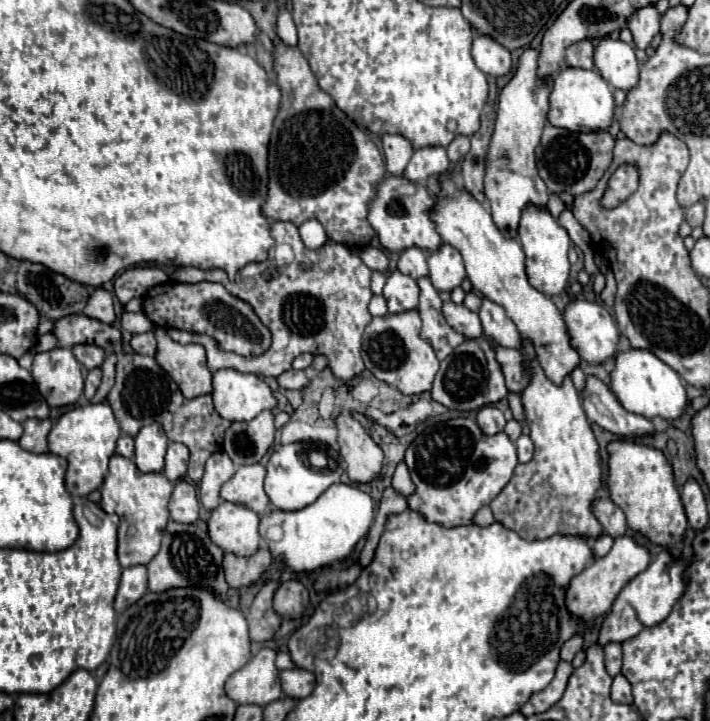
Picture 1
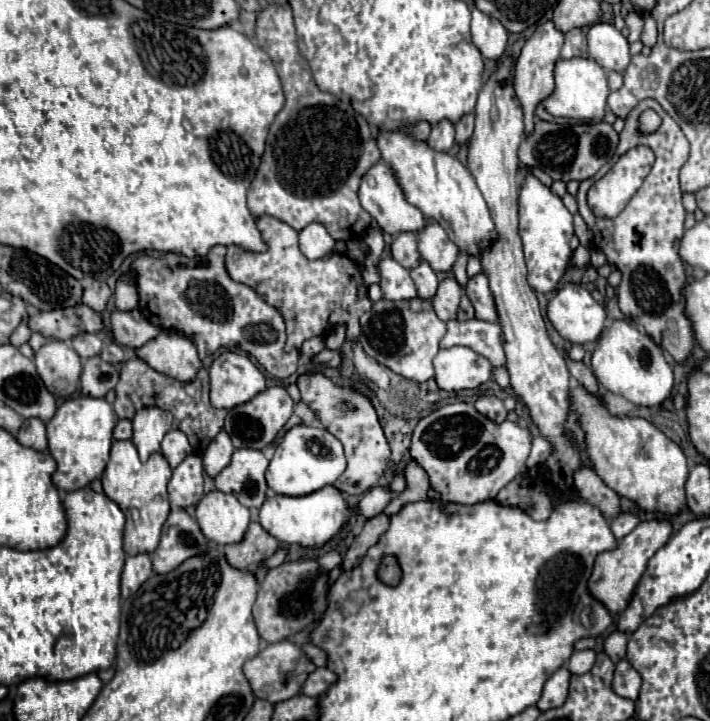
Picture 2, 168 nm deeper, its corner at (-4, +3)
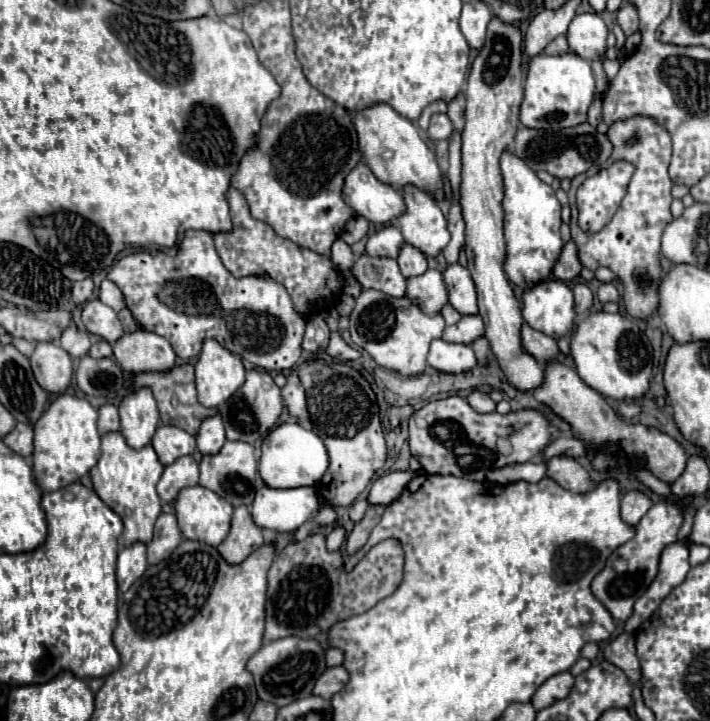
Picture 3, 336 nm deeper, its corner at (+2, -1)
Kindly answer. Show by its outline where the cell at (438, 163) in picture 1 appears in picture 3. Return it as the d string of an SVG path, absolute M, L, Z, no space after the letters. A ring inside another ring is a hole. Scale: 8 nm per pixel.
M433 114L431 116L431 124L427 128L427 134L431 140L445 140L451 136L451 132L453 132L453 124L447 114Z

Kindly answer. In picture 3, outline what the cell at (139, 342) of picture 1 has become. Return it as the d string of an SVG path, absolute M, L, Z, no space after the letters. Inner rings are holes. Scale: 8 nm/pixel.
M97 298L85 302L85 306L81 310L81 320L91 334L97 334L97 336L105 338L107 342L115 342L117 338L121 338L125 334L117 314Z

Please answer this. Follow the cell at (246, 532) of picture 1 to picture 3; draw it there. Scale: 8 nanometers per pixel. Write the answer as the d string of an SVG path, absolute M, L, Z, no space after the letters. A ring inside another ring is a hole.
M189 486L175 498L175 514L185 538L219 546L229 532L233 506L213 490Z

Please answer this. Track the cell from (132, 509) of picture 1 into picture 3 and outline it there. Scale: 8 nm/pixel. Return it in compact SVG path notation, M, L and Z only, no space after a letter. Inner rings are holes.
M107 432L101 438L101 458L89 474L97 496L123 520L125 530L121 534L119 544L121 546L131 546L133 542L147 544L153 536L153 524L161 514L161 500L155 492L155 486L163 474L163 466L153 446L149 444L143 446L141 450L133 450L131 446L127 446L121 432Z

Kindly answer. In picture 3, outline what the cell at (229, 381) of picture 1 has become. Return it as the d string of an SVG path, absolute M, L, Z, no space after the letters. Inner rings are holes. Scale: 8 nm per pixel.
M205 340L195 364L197 396L203 406L223 404L245 382L239 356L225 350L217 340Z

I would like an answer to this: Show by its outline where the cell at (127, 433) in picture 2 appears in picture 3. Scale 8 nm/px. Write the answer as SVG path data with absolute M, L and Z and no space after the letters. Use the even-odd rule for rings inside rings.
M107 402L97 408L97 426L99 426L99 434L119 430L119 414L113 404Z

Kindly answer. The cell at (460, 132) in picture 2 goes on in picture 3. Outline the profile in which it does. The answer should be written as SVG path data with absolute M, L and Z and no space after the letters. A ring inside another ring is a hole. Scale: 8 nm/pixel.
M463 92L449 102L447 116L451 118L455 130L463 130L463 124L465 124L465 94Z

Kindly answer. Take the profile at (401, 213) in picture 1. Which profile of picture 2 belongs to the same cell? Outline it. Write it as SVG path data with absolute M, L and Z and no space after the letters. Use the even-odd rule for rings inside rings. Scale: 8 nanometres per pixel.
M377 162L363 176L363 182L361 182L361 188L359 188L359 200L361 200L361 206L371 214L371 218L377 220L377 224L381 226L381 230L389 232L393 236L401 234L403 230L407 230L407 232L419 232L419 230L423 230L423 226L427 226L425 216L413 204L409 204L405 200L403 188L399 186L399 180L395 178L395 172L385 162Z

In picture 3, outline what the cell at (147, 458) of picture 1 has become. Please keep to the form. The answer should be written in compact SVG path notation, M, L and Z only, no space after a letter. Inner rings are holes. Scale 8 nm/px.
M147 386L127 392L119 402L121 434L131 448L141 448L151 442L159 426L159 410L155 398Z

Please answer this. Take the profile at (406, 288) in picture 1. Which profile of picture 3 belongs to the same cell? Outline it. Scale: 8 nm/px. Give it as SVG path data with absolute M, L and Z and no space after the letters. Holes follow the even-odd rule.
M363 254L351 270L341 272L345 280L355 278L363 288L381 290L389 296L405 296L405 278L393 258L371 258Z

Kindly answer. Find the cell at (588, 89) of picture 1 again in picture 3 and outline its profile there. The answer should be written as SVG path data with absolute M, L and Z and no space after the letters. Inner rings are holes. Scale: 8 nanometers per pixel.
M537 54L529 60L525 98L519 108L519 120L527 128L539 130L561 130L561 126L577 126L587 120L587 108L595 96L595 78L591 72L591 62L579 54L547 56Z

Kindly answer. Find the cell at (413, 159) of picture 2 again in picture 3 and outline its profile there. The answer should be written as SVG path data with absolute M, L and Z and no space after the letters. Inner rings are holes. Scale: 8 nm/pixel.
M379 102L365 110L355 112L353 124L357 130L363 160L381 182L391 184L397 190L401 190L405 184L419 186L429 194L443 190L443 180L441 180L443 172L435 160L435 154L427 148L417 126L413 126L411 120L397 114L389 104Z

